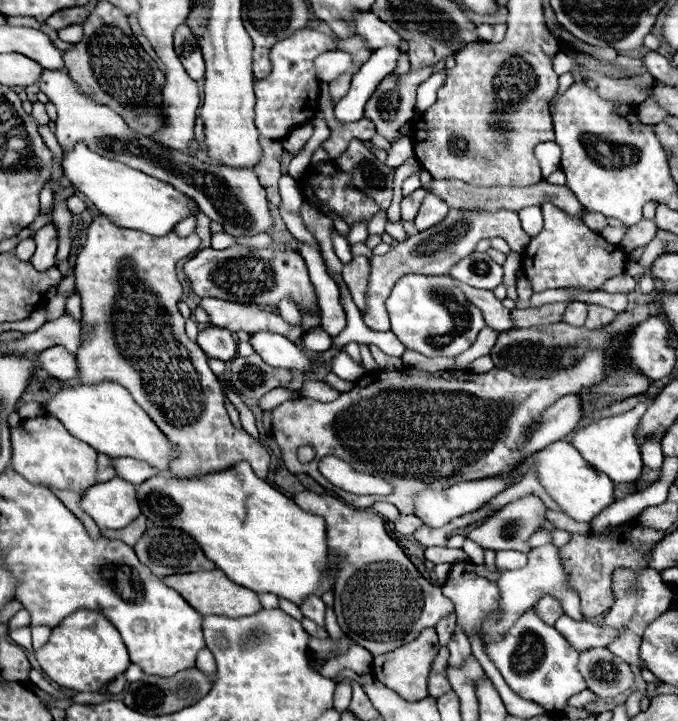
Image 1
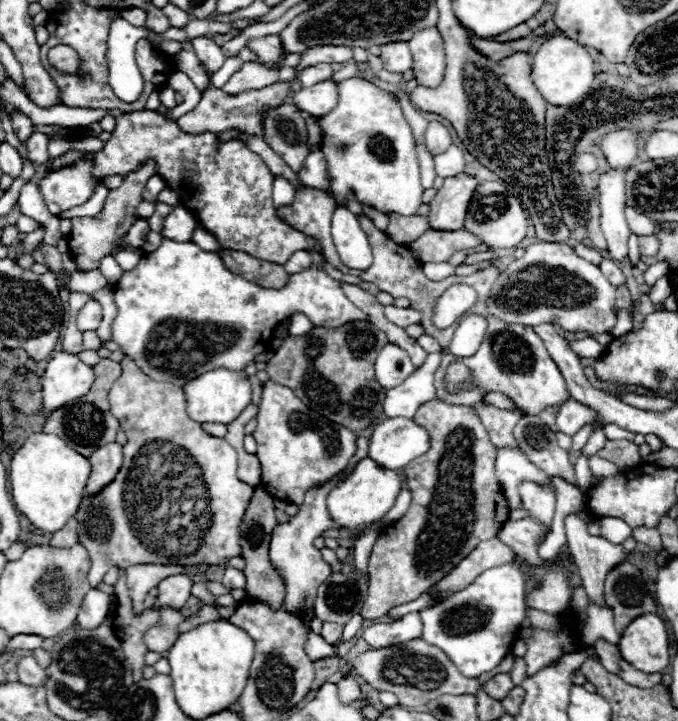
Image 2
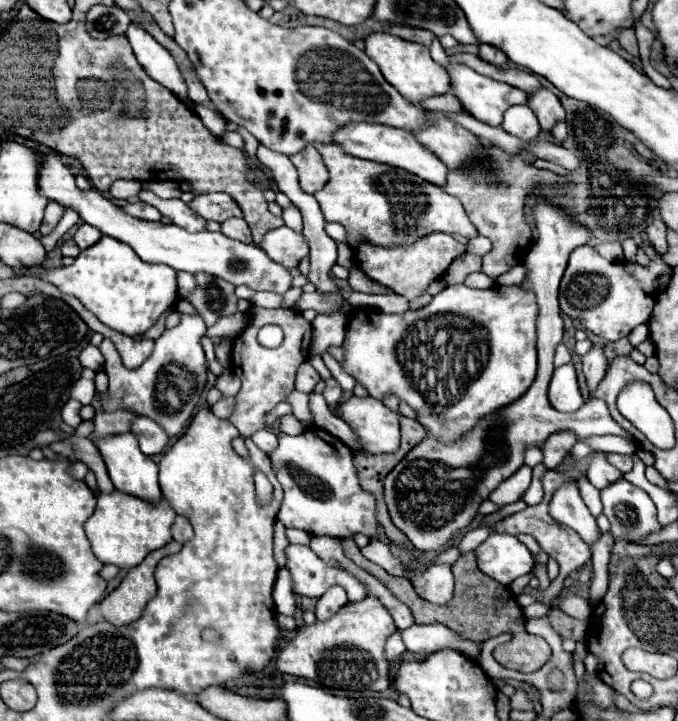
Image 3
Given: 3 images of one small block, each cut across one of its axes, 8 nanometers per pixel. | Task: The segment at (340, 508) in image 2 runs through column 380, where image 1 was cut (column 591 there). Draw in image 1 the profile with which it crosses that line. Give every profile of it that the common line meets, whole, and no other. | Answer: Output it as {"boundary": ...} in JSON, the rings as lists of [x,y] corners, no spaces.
{"boundary":[[[558,440],[538,452],[532,454],[532,464],[526,468],[526,472],[536,470],[536,476],[548,496],[574,520],[578,522],[590,522],[604,506],[610,506],[614,502],[614,484],[606,474],[600,474],[598,470],[592,470],[584,458],[580,458],[580,452],[564,442]]]}

